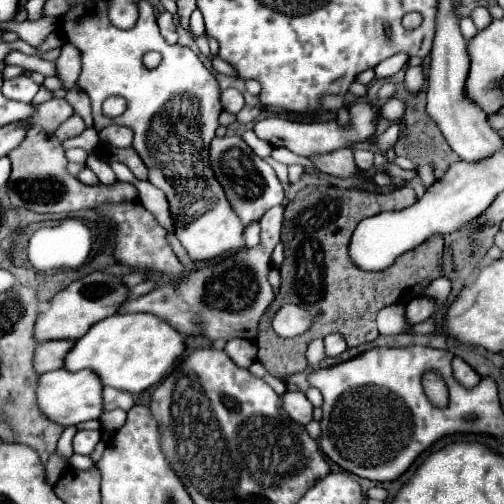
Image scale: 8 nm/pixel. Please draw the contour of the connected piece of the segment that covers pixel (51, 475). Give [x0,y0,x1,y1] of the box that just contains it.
[46,453,66,485]

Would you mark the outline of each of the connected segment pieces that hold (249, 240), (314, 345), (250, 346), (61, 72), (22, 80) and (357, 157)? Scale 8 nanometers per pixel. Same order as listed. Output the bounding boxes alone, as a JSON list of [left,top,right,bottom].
[[244,223,260,247],[306,339,326,365],[224,339,256,369],[56,43,80,91],[2,75,38,103],[354,149,374,171]]

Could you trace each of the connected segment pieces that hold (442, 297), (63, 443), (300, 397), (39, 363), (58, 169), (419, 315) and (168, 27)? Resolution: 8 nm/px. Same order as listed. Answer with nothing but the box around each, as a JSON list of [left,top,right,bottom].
[[422,277,450,307],[56,426,76,462],[282,391,312,425],[34,339,72,373],[8,99,138,213],[406,297,434,325],[158,11,178,43]]

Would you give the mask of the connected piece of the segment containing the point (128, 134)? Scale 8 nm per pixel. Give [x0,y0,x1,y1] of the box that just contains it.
[100,125,132,147]

